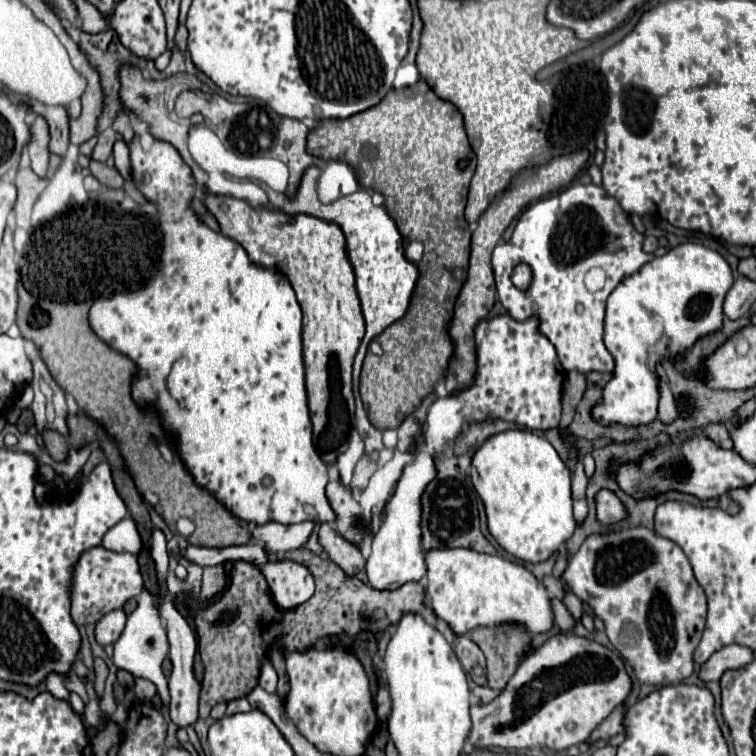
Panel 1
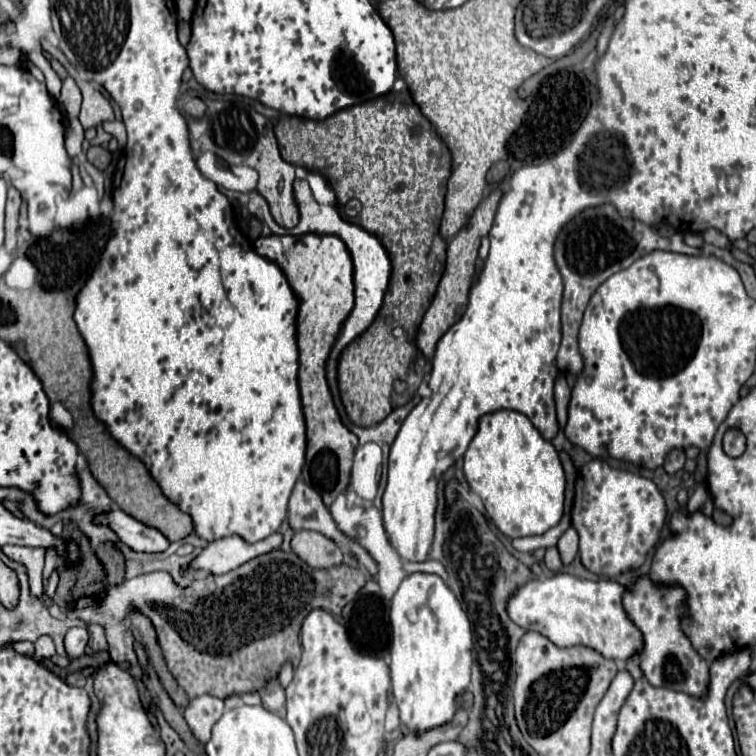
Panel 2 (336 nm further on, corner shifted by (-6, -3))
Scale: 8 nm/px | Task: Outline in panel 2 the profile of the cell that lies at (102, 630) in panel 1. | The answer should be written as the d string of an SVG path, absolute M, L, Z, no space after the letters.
M73 627L65 635L65 651L69 659L77 659L83 655L85 645L89 641L89 631L83 627Z

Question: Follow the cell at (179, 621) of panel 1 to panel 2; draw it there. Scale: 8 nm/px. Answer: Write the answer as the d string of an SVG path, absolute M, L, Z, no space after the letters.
M213 695L195 697L187 705L183 715L185 715L185 721L187 721L189 729L193 731L193 735L201 743L207 743L211 739L211 727L223 715L223 699L217 699Z

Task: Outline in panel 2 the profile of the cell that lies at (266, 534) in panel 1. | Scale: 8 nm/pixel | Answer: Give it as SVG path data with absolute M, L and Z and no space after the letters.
M273 533L259 543L247 543L237 535L223 537L223 539L211 541L197 557L193 557L189 561L187 567L205 569L205 571L213 571L215 575L221 575L221 573L229 573L229 571L241 567L243 563L251 561L253 557L259 557L267 551L277 549L279 545L281 545L279 533Z

